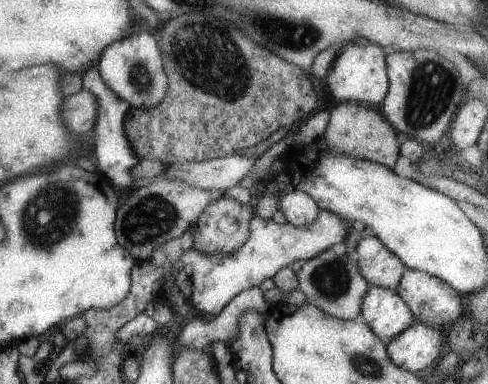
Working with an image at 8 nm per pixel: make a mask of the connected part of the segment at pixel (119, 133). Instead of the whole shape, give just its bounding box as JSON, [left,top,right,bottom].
[81,64,139,187]

